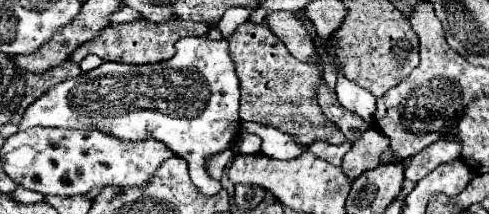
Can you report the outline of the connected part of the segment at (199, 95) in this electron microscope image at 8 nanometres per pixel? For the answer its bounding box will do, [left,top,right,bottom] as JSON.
[20,37,240,195]

